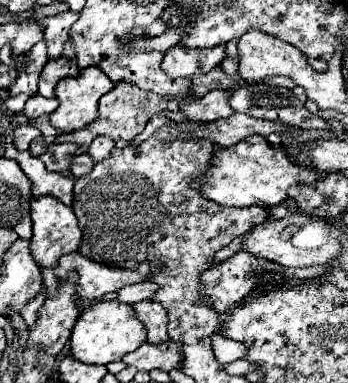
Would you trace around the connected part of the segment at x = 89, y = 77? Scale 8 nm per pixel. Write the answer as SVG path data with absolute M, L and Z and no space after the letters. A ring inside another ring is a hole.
M92 65L90 69L80 69L78 77L66 77L56 85L60 105L50 115L50 123L64 133L88 125L98 115L98 99L112 89L114 83L100 67Z

